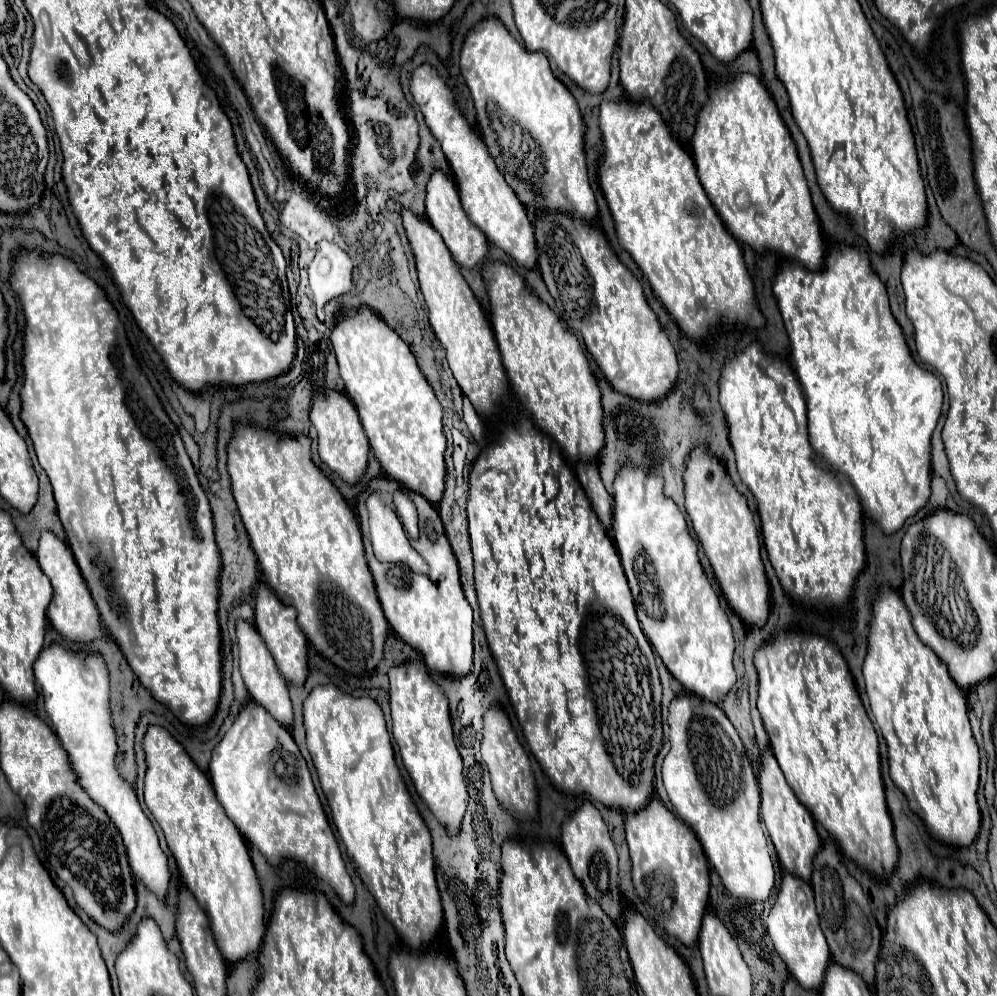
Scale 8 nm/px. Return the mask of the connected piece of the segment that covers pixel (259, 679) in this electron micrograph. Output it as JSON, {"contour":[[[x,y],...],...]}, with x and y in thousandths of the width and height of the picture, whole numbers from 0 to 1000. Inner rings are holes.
{"contour":[[[238,622],[238,647],[240,647],[240,671],[242,671],[242,679],[244,679],[244,685],[250,693],[250,697],[278,725],[282,725],[284,729],[292,729],[294,711],[292,711],[292,703],[290,703],[290,695],[288,695],[288,685],[280,677],[274,659],[270,659],[270,653],[266,651],[266,645],[262,643],[262,639],[258,639],[258,633],[254,631],[252,624]]]}

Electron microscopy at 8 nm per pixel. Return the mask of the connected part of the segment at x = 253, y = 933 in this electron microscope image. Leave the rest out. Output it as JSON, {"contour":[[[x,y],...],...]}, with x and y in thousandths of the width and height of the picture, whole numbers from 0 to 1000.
{"contour":[[[149,729],[143,741],[147,779],[145,779],[145,807],[157,827],[161,829],[165,843],[178,863],[182,884],[198,902],[202,912],[208,916],[212,935],[216,946],[222,952],[222,958],[228,966],[240,966],[250,956],[260,954],[264,946],[264,900],[262,890],[256,878],[256,871],[250,861],[250,853],[246,843],[242,841],[238,829],[228,821],[226,813],[216,801],[212,785],[208,779],[196,769],[196,765],[188,759],[186,751],[161,729]]]}

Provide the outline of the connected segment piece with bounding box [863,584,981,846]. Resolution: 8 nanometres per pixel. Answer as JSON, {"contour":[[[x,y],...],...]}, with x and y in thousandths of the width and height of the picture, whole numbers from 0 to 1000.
{"contour":[[[892,586],[884,588],[874,604],[870,643],[872,649],[866,665],[866,679],[876,719],[892,749],[894,783],[910,799],[914,813],[922,817],[936,841],[950,847],[974,849],[984,829],[982,809],[978,801],[982,791],[982,753],[974,737],[970,703],[964,691],[958,687],[940,657],[922,643],[906,600]]]}

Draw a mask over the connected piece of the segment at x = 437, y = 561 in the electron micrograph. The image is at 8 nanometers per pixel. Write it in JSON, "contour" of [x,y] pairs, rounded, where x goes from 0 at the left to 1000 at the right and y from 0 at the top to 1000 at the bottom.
{"contour":[[[408,492],[408,498],[416,504],[420,514],[420,540],[416,542],[416,552],[424,558],[430,566],[428,576],[416,576],[412,570],[404,566],[388,566],[380,564],[374,556],[370,532],[364,522],[364,544],[366,544],[366,558],[378,588],[380,604],[384,608],[386,620],[396,637],[406,643],[412,651],[420,653],[426,661],[430,673],[454,679],[466,679],[474,671],[474,612],[464,598],[462,582],[460,582],[460,568],[446,538],[444,524],[438,512],[426,502],[422,496]]]}

